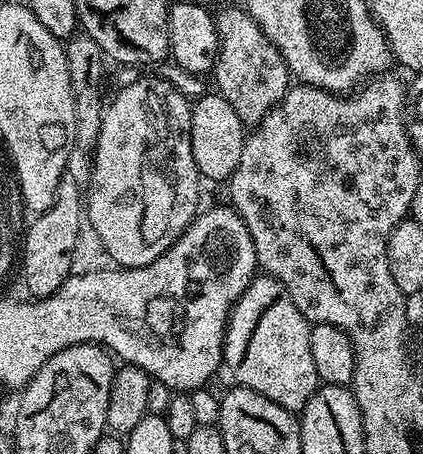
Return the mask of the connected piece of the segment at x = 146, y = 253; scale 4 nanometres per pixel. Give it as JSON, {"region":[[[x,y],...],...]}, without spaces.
{"region":[[[145,74],[138,75],[135,82],[124,85],[120,91],[121,93],[114,100],[110,99],[108,101],[105,110],[99,142],[91,156],[91,159],[93,159],[93,185],[87,188],[87,195],[83,200],[83,208],[87,213],[87,224],[94,227],[96,234],[99,234],[112,263],[123,268],[138,268],[139,266],[147,266],[151,262],[155,262],[155,258],[163,255],[187,230],[187,226],[194,216],[198,215],[199,207],[197,208],[197,203],[201,200],[203,177],[197,171],[195,158],[191,150],[191,118],[193,117],[193,110],[190,97],[183,95],[174,84],[169,83],[168,79],[161,77],[160,80],[157,76],[145,76]]]}

